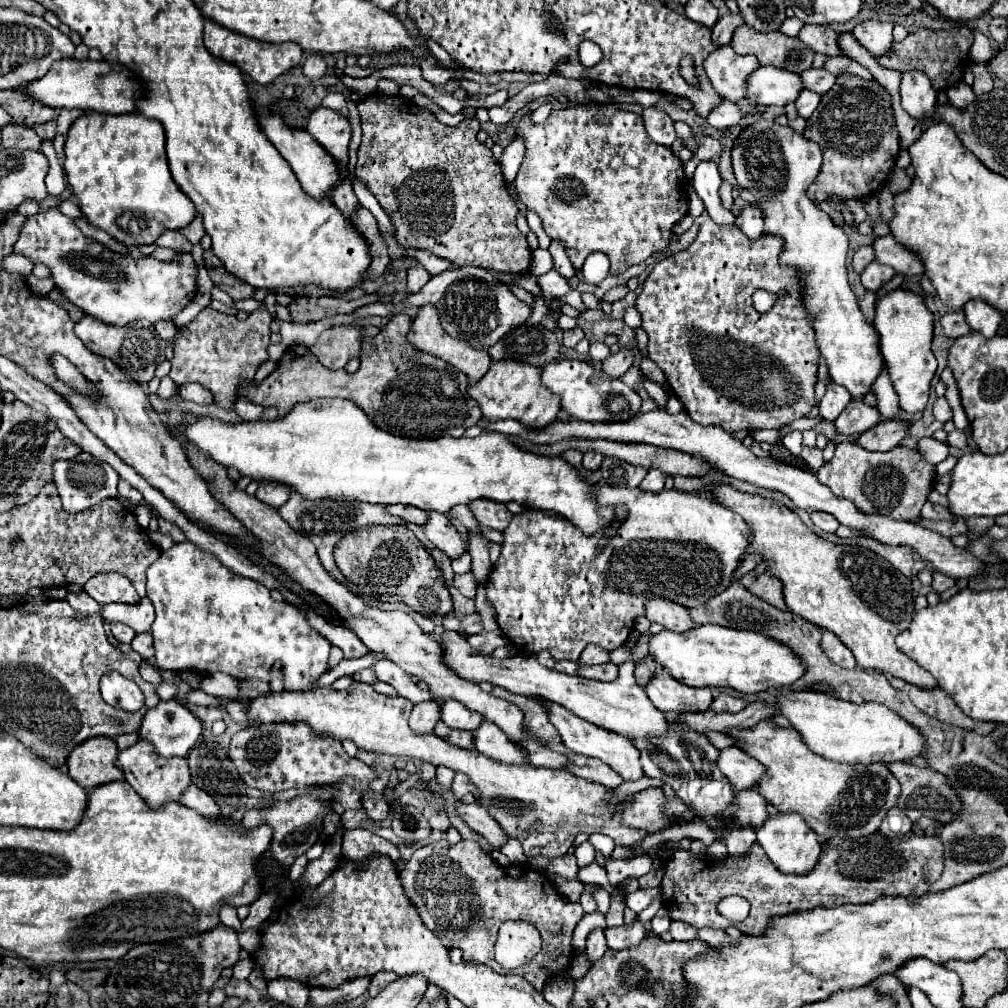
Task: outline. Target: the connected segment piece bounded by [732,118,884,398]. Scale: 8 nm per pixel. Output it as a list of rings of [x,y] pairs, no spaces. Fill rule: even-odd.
[[[760,118],[752,126],[744,128],[732,146],[732,168],[734,168],[738,188],[754,190],[758,194],[756,206],[760,208],[764,216],[764,232],[770,236],[780,236],[784,240],[784,246],[780,252],[780,264],[794,268],[794,274],[800,284],[800,300],[812,318],[816,342],[818,342],[820,354],[824,356],[828,364],[832,382],[844,386],[852,394],[852,398],[862,398],[866,392],[870,392],[870,384],[880,374],[884,362],[882,362],[882,354],[878,348],[878,332],[866,324],[862,310],[858,308],[858,300],[846,280],[848,236],[844,234],[840,226],[832,222],[832,218],[824,210],[820,210],[806,196],[806,188],[818,176],[820,164],[822,164],[822,150],[818,148],[816,142],[806,140],[802,134],[794,132],[790,126],[778,126],[776,122],[766,120],[766,118]]]

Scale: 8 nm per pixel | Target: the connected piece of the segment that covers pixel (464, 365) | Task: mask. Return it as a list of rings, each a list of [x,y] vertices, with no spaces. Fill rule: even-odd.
[[[422,306],[422,308],[420,308],[418,316],[412,320],[412,328],[410,328],[410,332],[408,332],[408,340],[410,340],[410,344],[412,344],[414,348],[418,348],[418,350],[422,350],[422,352],[428,352],[428,354],[432,354],[432,356],[440,356],[440,358],[446,360],[448,364],[452,364],[452,366],[456,366],[458,370],[462,370],[462,372],[468,376],[470,384],[478,382],[478,380],[488,372],[488,366],[490,366],[488,352],[486,352],[486,350],[474,350],[474,348],[470,348],[468,344],[450,338],[448,332],[444,332],[444,328],[440,326],[440,318],[438,318],[438,314],[436,314],[436,308],[432,308],[432,306]]]

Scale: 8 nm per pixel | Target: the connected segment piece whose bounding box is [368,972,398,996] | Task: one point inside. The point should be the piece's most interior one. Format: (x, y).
(378, 982)

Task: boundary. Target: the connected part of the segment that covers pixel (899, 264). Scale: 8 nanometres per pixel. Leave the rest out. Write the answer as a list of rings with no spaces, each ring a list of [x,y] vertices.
[[[882,236],[872,242],[878,264],[892,266],[898,274],[914,276],[922,274],[922,262],[904,246],[900,246],[892,236]]]

